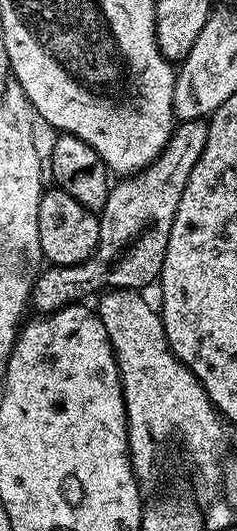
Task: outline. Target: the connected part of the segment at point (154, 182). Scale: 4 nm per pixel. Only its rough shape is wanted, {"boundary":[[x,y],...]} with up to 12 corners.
{"boundary":[[206,119],[182,121],[99,212],[97,251],[33,280],[53,314],[158,281]]}

